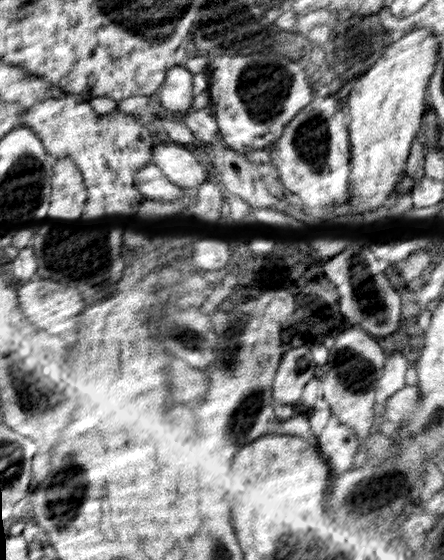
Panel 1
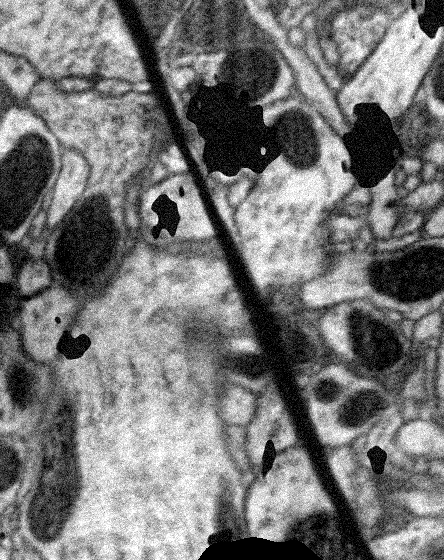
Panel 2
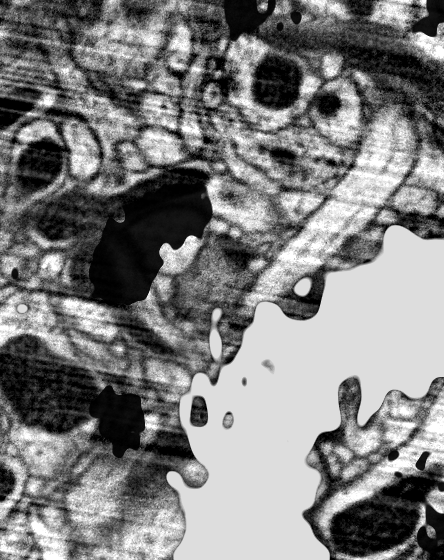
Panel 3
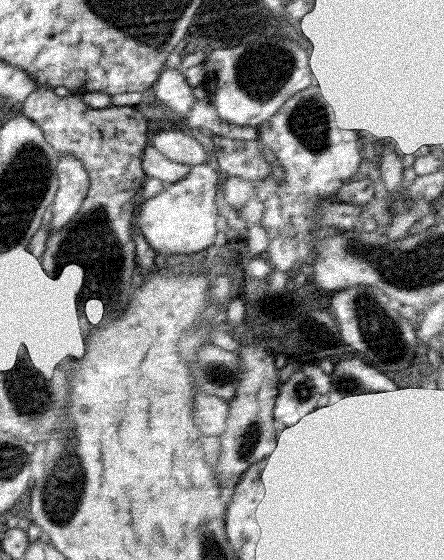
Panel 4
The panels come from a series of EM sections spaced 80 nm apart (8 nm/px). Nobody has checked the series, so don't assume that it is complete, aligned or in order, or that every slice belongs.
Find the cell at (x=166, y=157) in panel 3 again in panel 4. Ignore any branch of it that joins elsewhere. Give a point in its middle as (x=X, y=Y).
(x=174, y=146)

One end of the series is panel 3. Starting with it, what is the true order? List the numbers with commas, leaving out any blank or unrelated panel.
3, 1, 4, 2

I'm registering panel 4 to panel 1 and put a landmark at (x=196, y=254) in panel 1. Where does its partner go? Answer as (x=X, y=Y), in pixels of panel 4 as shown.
(x=207, y=295)

